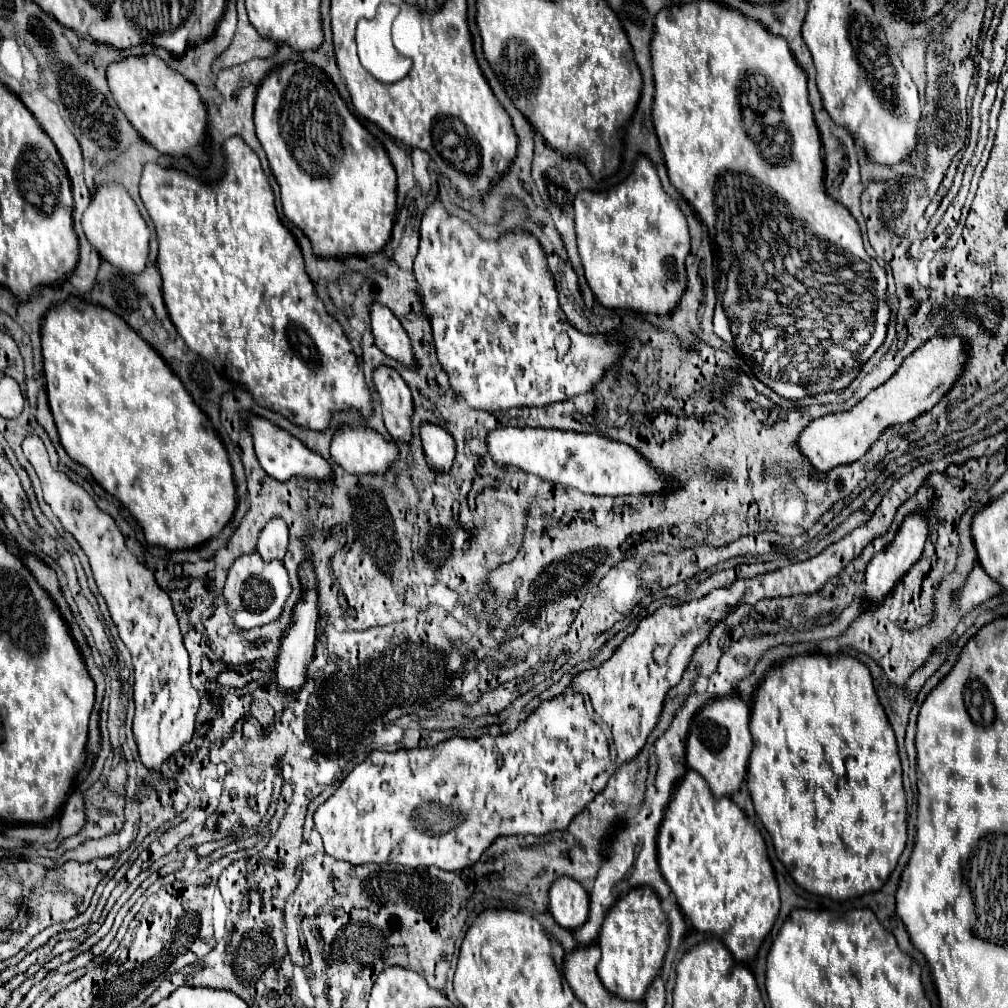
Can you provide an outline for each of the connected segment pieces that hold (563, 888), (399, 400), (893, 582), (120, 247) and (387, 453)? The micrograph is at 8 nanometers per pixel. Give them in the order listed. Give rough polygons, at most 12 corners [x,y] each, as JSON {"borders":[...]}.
{"borders":[[[573,878],[549,892],[553,918],[569,930],[589,916],[589,894]],[[387,366],[373,374],[387,432],[411,442],[413,396]],[[911,514],[867,564],[863,598],[877,606],[921,558],[927,522]],[[121,184],[83,212],[89,242],[121,272],[145,270],[151,232]],[[341,428],[331,458],[349,474],[385,474],[399,446],[371,428]]]}

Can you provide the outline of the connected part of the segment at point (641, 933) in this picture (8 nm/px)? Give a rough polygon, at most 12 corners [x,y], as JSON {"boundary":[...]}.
{"boundary":[[651,886],[605,916],[597,974],[643,1000],[669,946],[669,920]]}

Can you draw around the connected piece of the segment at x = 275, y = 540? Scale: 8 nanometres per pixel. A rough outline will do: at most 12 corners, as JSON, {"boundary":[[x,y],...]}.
{"boundary":[[271,518],[259,536],[263,558],[287,552],[289,528],[283,518]]}

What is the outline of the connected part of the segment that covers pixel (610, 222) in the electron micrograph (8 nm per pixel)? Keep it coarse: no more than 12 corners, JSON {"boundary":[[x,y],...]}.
{"boundary":[[649,158],[575,200],[609,308],[671,314],[689,230]]}

